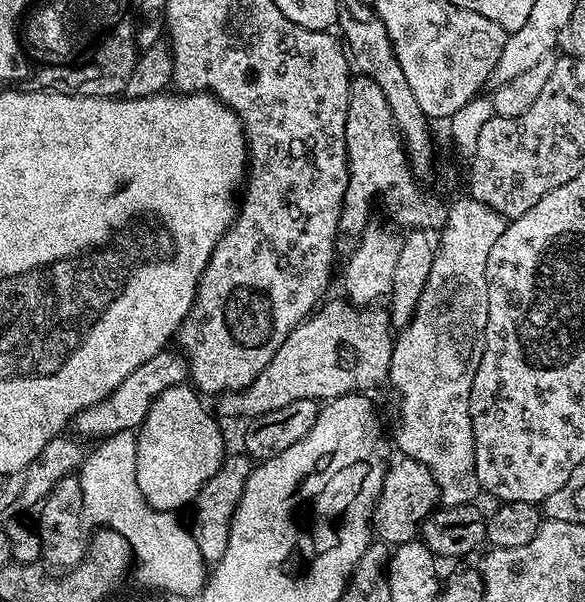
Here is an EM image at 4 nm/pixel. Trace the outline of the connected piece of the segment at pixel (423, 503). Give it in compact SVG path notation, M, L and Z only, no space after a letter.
M397 458L386 467L383 486L373 505L371 532L380 543L396 546L409 540L418 539L421 523L438 507L435 478L431 478L431 470L419 462L408 458Z

